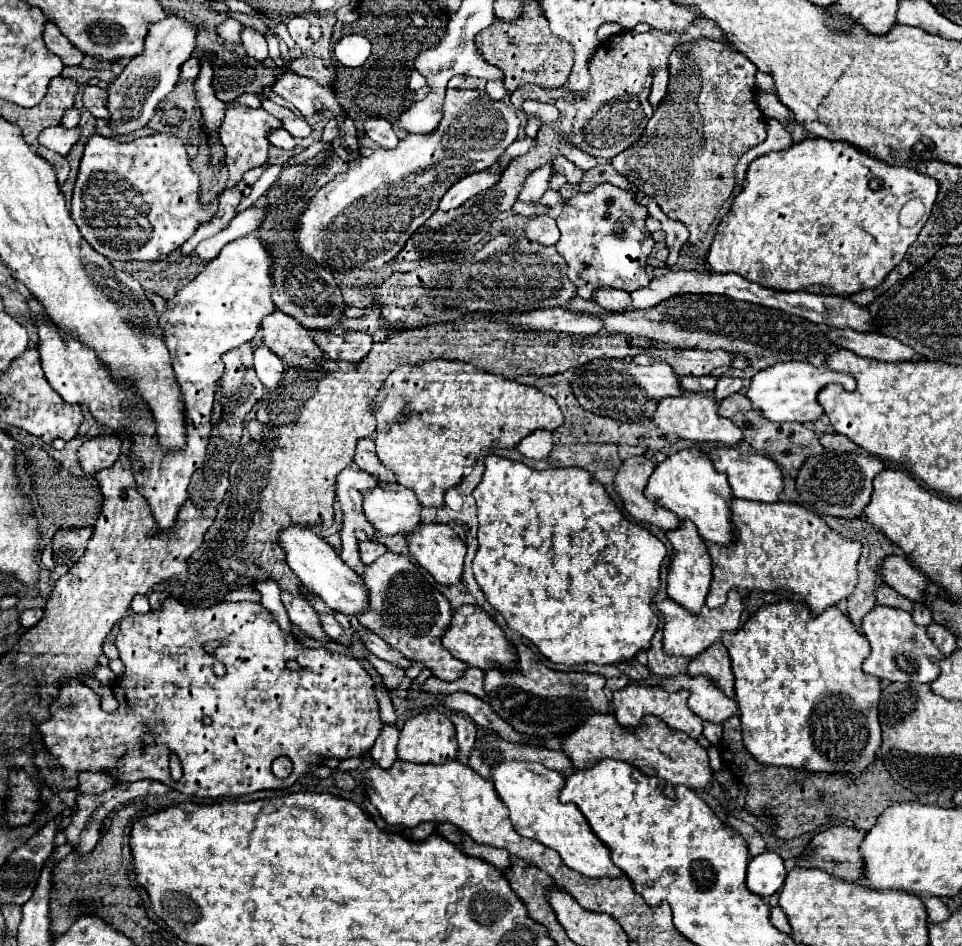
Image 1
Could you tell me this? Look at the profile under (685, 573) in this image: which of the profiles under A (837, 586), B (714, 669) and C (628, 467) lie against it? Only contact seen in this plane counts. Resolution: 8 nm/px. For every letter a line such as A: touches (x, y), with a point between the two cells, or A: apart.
A: touches (711, 573)
B: apart
C: touches (674, 529)

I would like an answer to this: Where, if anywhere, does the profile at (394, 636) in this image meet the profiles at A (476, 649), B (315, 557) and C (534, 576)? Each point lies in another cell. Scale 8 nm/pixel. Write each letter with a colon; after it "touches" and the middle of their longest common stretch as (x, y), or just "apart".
A: touches (447, 648)
B: touches (368, 593)
C: apart

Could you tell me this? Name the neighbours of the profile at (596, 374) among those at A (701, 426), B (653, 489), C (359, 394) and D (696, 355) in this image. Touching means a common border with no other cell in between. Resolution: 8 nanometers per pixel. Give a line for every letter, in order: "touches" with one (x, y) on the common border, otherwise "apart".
A: touches (666, 397)
B: apart
C: touches (604, 358)
D: touches (655, 362)

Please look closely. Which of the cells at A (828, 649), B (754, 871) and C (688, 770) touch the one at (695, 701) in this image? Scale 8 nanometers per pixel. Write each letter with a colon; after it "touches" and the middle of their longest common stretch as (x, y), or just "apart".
A: touches (737, 705)
B: apart
C: apart

